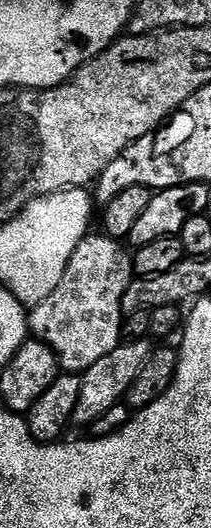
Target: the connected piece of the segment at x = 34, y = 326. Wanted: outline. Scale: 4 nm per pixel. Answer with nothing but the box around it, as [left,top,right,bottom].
[29,232,133,372]

